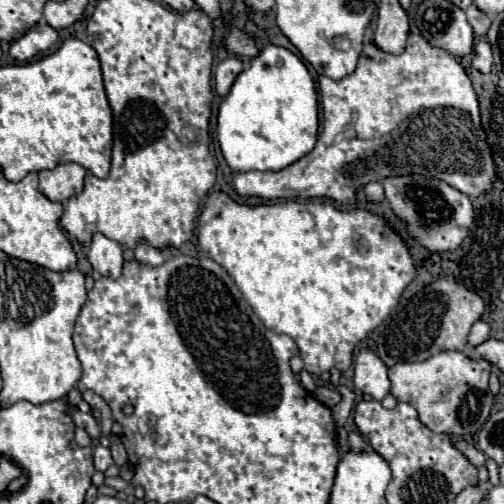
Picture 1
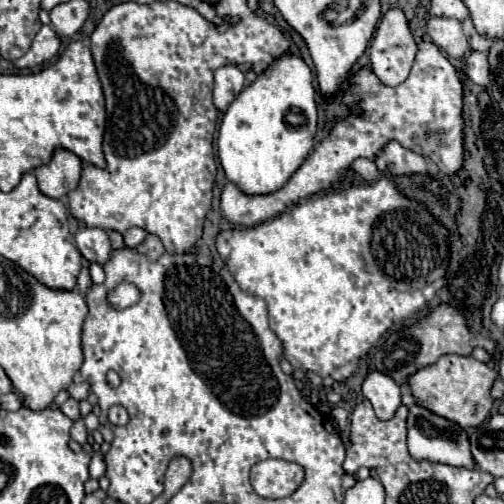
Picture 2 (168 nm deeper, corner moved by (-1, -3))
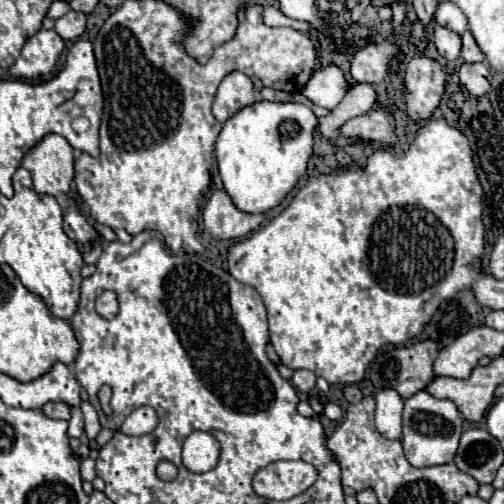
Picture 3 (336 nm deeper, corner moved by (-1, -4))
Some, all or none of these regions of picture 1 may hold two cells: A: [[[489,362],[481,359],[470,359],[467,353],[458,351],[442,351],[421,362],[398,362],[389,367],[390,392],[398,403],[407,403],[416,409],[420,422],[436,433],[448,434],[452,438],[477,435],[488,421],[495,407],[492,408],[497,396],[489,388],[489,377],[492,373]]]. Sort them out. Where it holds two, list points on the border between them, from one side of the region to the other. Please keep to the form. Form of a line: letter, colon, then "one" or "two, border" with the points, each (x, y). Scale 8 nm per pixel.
A: one

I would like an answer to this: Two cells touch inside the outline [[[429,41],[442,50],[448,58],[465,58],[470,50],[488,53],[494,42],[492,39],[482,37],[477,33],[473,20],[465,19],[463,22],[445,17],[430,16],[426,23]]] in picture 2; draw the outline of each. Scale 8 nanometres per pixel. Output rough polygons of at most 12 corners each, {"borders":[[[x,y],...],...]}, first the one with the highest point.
{"borders":[[[430,16],[429,41],[448,58],[465,58],[470,46],[456,19]],[[473,20],[462,22],[470,50],[488,53],[492,39],[477,33]]]}

